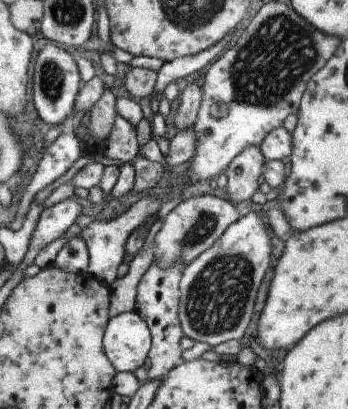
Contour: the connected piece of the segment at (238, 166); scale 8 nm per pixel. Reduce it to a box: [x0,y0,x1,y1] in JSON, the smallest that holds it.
[224,145,264,203]

